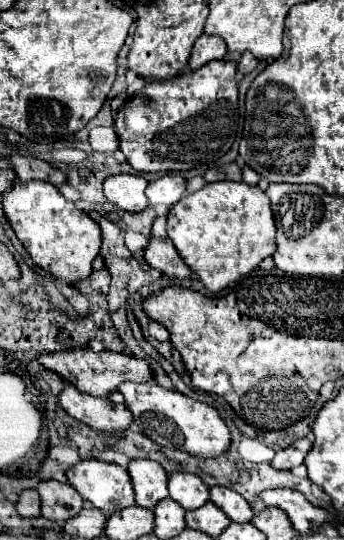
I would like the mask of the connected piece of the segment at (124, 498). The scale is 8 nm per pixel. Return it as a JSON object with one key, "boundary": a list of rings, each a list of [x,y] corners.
{"boundary":[[[94,458],[80,460],[76,466],[68,468],[66,478],[68,478],[68,484],[74,486],[78,490],[78,494],[86,502],[90,502],[94,508],[102,510],[106,516],[110,516],[114,512],[120,512],[120,510],[130,508],[130,506],[136,504],[130,474],[124,468],[116,466],[116,464],[106,464],[106,462],[100,462],[100,460],[94,460]]]}

